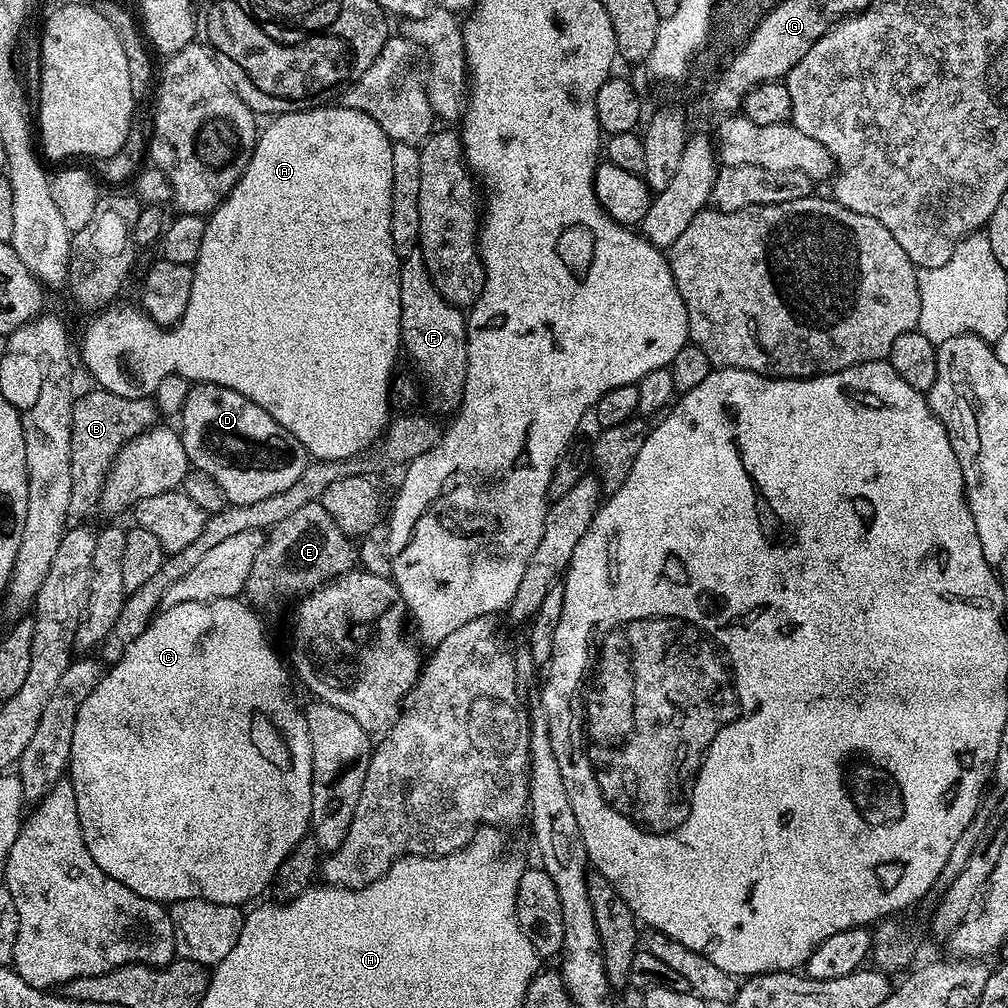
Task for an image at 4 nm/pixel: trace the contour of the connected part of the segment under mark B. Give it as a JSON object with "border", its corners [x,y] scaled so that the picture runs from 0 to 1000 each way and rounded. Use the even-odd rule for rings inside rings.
{"border":[[[94,387],[84,393],[76,392],[71,403],[71,426],[69,427],[69,446],[71,447],[71,475],[84,476],[97,486],[103,481],[103,472],[111,455],[126,437],[132,437],[144,427],[156,424],[157,405],[143,391],[118,393],[112,389]]]}

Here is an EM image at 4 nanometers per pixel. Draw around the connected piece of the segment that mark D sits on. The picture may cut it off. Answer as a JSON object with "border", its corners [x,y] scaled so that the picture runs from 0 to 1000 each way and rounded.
{"border":[[[190,381],[177,410],[179,438],[189,463],[212,474],[227,501],[257,498],[285,486],[308,459],[305,446],[260,403],[211,381]]]}

